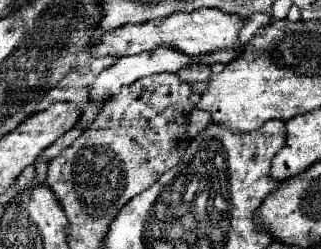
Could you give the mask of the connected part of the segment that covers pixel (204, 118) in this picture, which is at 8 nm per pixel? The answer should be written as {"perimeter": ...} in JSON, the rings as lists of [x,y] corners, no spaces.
{"perimeter":[[[194,107],[194,111],[192,111],[192,117],[190,117],[190,129],[188,129],[188,133],[186,133],[186,137],[188,139],[192,139],[192,137],[196,137],[206,125],[210,123],[210,113],[206,113],[206,111],[202,111],[202,109],[196,109]]]}

